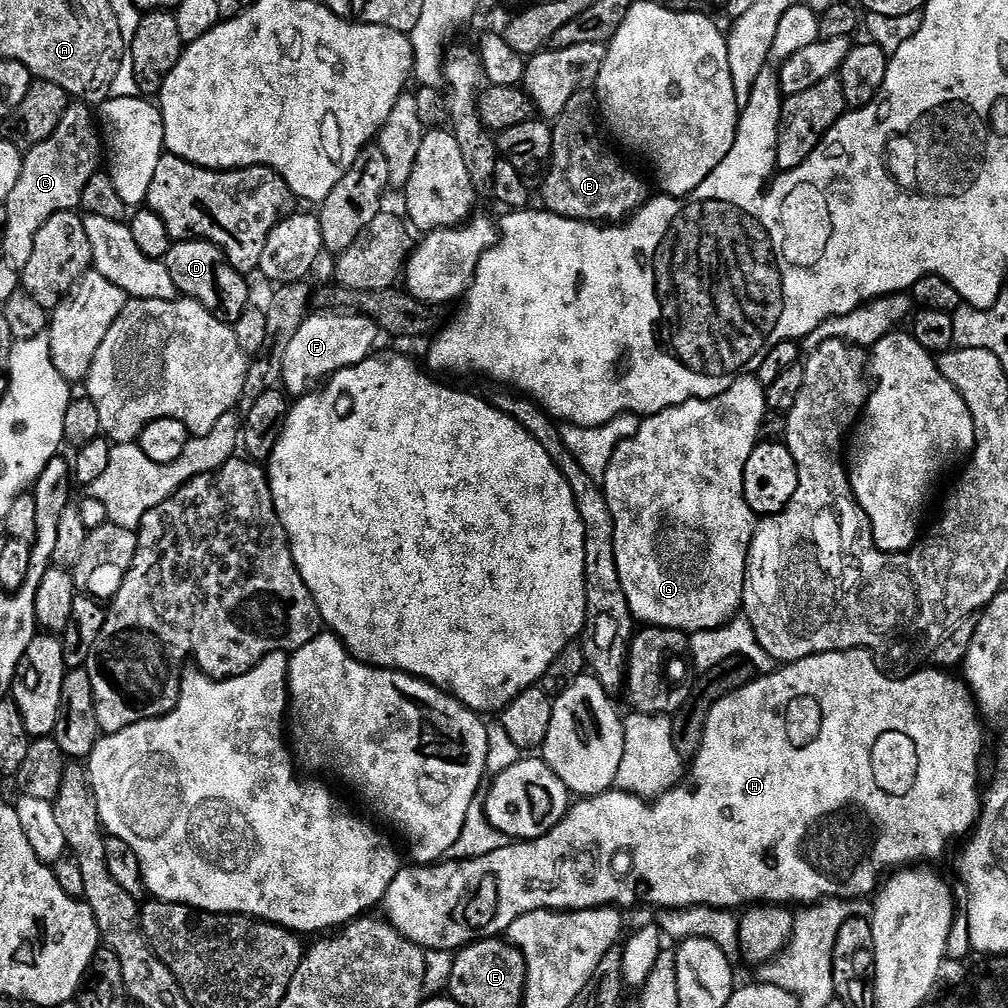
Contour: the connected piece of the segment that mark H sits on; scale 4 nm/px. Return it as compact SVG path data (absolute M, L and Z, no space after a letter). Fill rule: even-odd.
M855 648L795 660L793 664L777 667L775 672L761 675L746 687L739 688L737 692L723 696L712 707L704 727L700 749L690 760L692 769L689 772L687 769L680 783L670 791L655 797L651 802L643 796L635 796L633 792L619 790L580 798L569 807L568 813L558 822L558 826L554 826L536 840L508 842L504 848L473 860L444 860L427 866L401 867L394 882L390 882L388 893L384 895L383 915L389 924L393 924L406 939L417 944L419 948L455 953L476 940L496 938L507 933L509 926L518 918L522 918L522 914L530 914L543 908L577 912L587 908L619 906L627 910L635 904L657 904L657 909L660 910L702 907L737 910L736 908L762 904L804 906L825 898L871 897L881 887L882 877L889 870L900 870L924 860L936 860L943 854L948 840L956 840L959 836L967 837L976 827L982 803L980 755L984 752L985 724L980 709L976 707L972 691L959 675L951 676L950 673L939 672L936 668L924 668L905 680L891 680L879 666L881 667L877 657L871 652ZM784 855L789 856L788 864L784 864ZM804 868L817 880L813 892L796 892L796 883L803 878Z

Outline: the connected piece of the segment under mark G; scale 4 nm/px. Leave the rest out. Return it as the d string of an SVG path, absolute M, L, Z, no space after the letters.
M744 374L732 381L732 385L722 394L709 400L688 400L673 408L656 412L653 416L641 419L640 429L626 442L614 450L614 458L610 458L610 466L606 466L606 474L602 481L604 497L610 506L610 514L614 518L614 562L617 563L618 578L626 596L626 602L633 617L641 625L654 628L673 628L679 632L705 632L727 624L741 611L744 603L744 583L746 582L746 566L748 551L756 533L758 517L750 510L744 497L744 471L750 454L761 439L760 427L764 424L764 416L768 412L768 403L764 397L766 388L755 375Z

